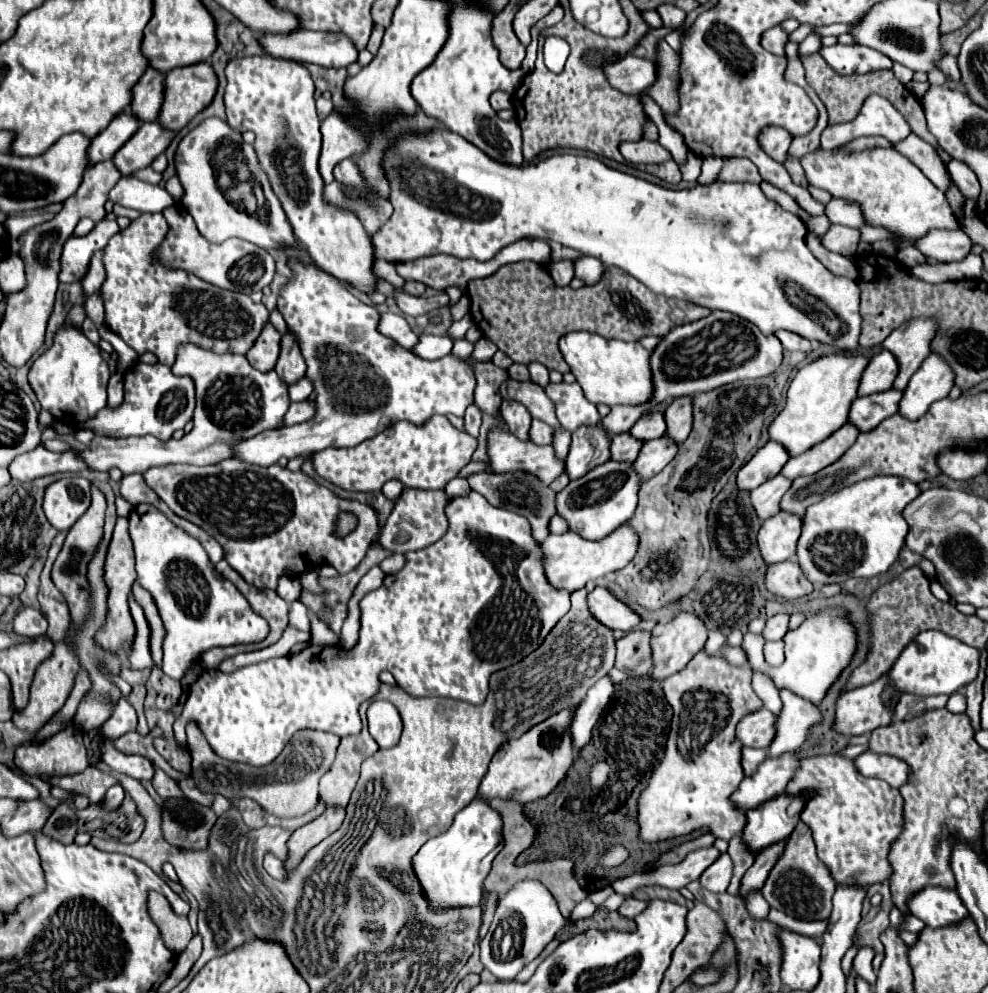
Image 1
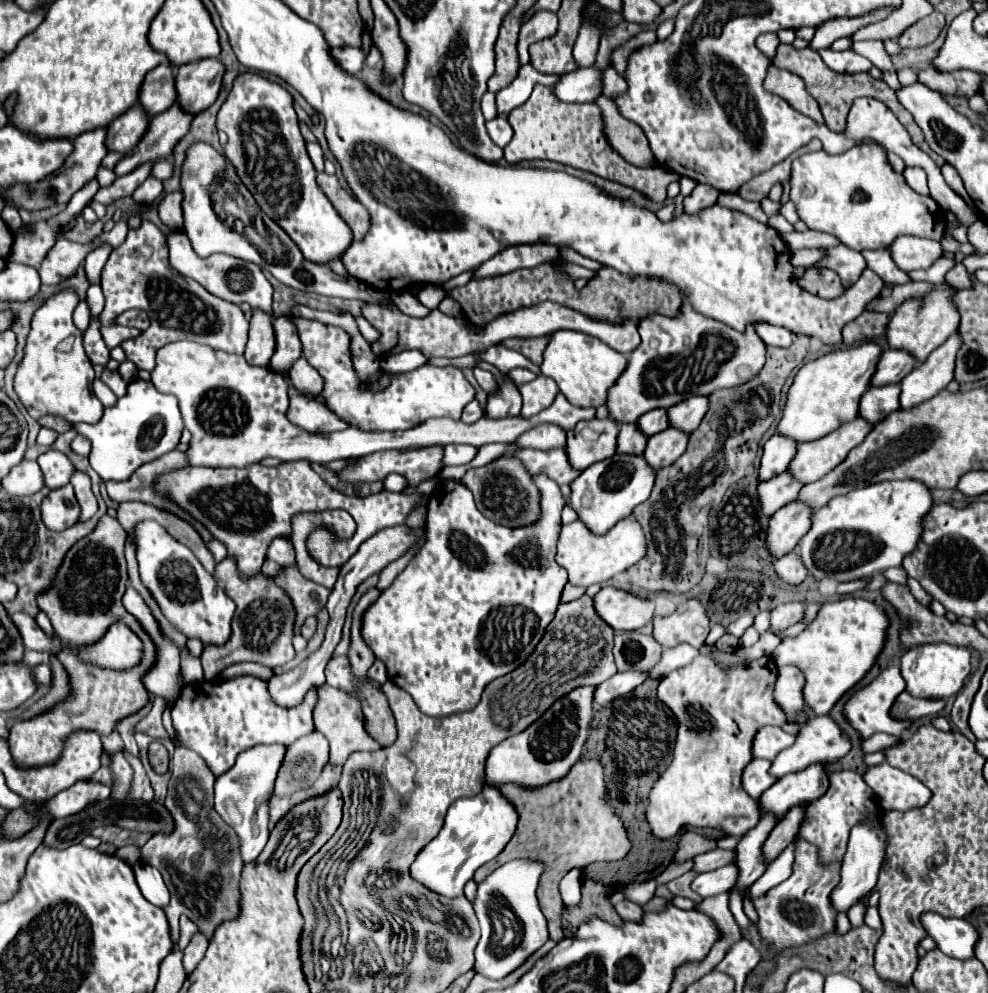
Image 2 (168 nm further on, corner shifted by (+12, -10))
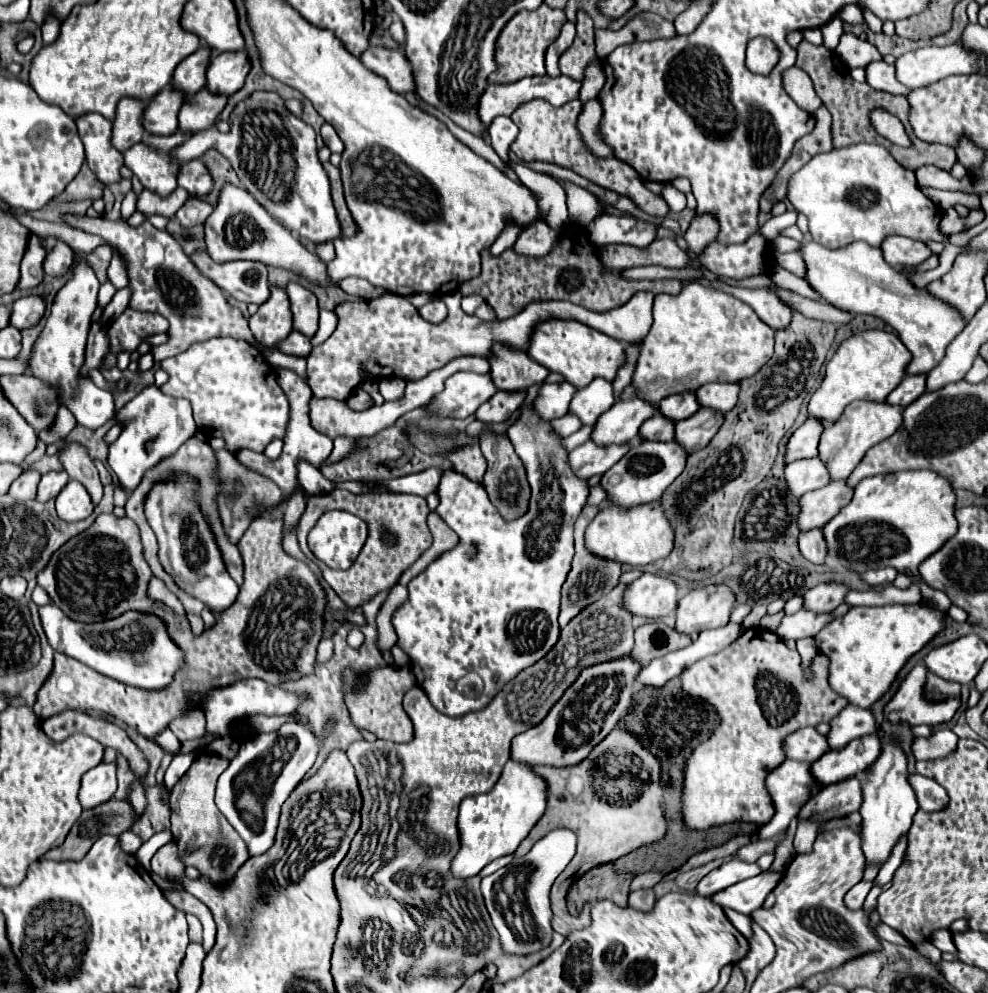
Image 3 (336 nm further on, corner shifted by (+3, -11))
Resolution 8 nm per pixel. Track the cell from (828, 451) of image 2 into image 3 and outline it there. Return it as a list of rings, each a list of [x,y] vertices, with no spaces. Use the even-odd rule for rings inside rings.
[[[857,400],[849,404],[841,418],[823,430],[819,440],[819,460],[827,466],[831,480],[845,480],[871,446],[893,434],[901,426],[901,412],[901,406],[889,406],[885,402],[873,404]]]

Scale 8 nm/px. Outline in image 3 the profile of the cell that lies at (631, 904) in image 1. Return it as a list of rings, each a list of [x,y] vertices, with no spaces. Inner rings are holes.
[[[637,890],[629,894],[629,906],[639,912],[651,912],[655,904],[655,894],[653,890]]]

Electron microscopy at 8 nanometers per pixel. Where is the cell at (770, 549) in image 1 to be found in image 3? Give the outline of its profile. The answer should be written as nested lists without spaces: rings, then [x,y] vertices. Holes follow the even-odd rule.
[[[831,482],[825,488],[807,492],[799,500],[797,528],[799,532],[809,532],[813,528],[825,526],[845,504],[849,504],[853,488],[843,482]]]

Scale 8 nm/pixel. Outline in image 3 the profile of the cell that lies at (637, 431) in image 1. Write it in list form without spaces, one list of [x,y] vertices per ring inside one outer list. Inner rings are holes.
[[[695,394],[693,396],[669,396],[661,400],[661,404],[657,404],[657,412],[673,422],[685,420],[693,416],[697,410],[699,410],[699,404],[695,400]]]

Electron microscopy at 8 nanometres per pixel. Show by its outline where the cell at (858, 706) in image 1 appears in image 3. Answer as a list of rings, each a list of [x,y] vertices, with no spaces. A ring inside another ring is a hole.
[[[919,662],[901,682],[895,696],[885,704],[883,712],[891,724],[935,726],[935,724],[949,722],[953,718],[961,702],[945,700],[941,704],[929,704],[921,696],[921,688],[925,686],[925,674],[927,674],[927,668],[923,662]]]

